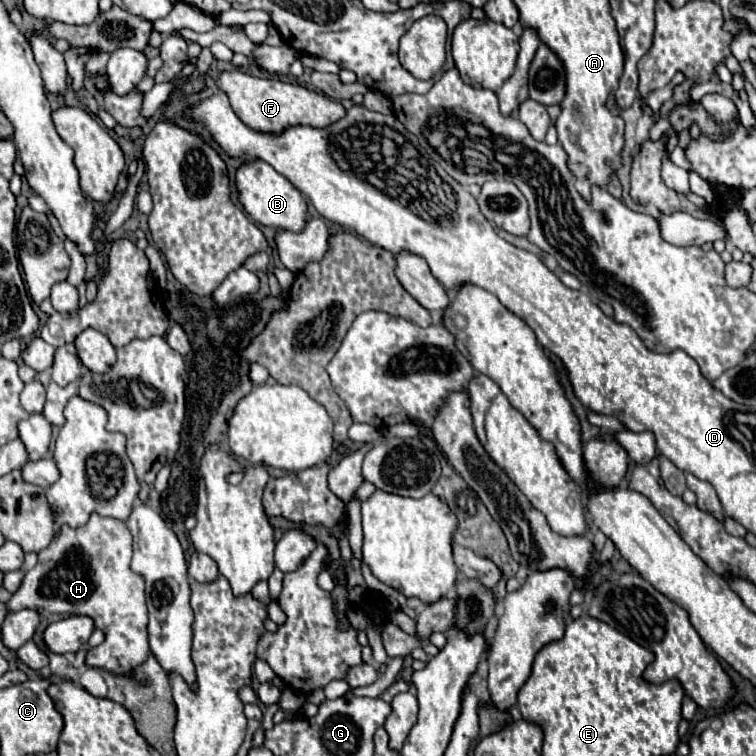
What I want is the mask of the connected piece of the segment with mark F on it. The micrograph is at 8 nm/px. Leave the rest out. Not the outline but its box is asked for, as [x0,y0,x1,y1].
[216,71,346,133]

